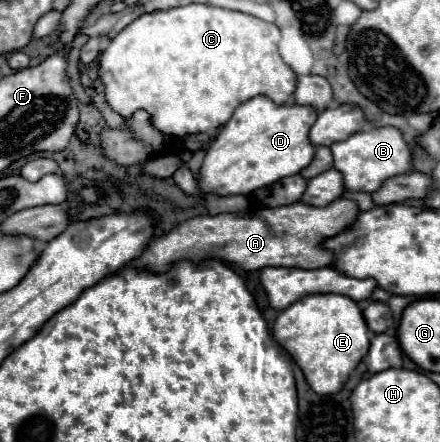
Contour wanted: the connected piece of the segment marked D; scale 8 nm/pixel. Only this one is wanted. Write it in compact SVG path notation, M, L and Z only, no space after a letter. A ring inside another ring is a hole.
M255 96L241 104L205 152L199 178L201 194L249 194L257 188L275 184L281 178L299 174L313 162L315 146L309 142L309 130L317 120L317 114L319 112L313 106L279 106L267 96Z

